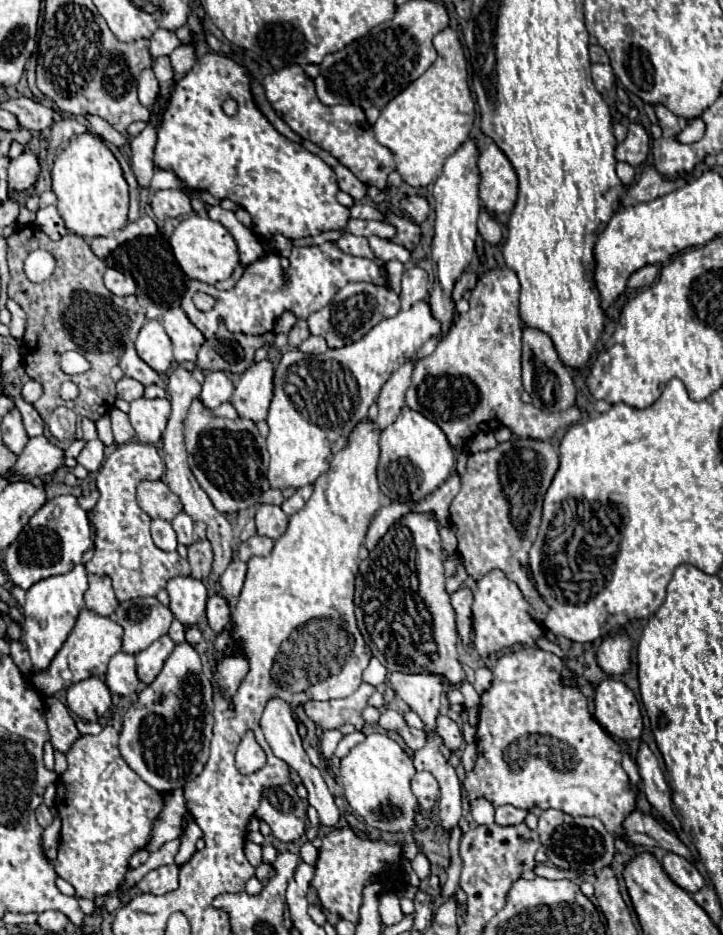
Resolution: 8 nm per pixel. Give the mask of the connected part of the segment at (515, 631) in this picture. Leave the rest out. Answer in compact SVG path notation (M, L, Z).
M497 569L487 573L481 581L477 581L477 593L473 601L473 633L475 633L473 643L477 653L481 657L489 657L491 653L503 647L511 647L515 643L535 645L535 639L537 635L543 633L543 627L529 617L527 609L529 605L523 599L519 587Z

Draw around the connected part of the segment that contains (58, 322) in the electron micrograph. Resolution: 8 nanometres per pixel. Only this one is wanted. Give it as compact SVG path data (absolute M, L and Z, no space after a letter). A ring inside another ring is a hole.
M21 227L11 237L7 237L9 253L9 273L11 281L7 285L7 295L17 301L23 311L27 313L27 329L23 335L23 347L25 357L23 365L31 379L37 379L43 385L43 395L33 403L41 419L47 423L53 409L59 405L69 407L75 411L79 419L91 419L97 421L101 415L109 413L115 403L115 381L111 379L109 371L119 363L119 357L123 355L127 337L137 335L137 331L145 325L145 309L139 305L135 295L129 297L117 297L103 285L103 273L105 263L97 259L87 241L75 233L67 233L59 241L51 241L41 229L37 227ZM35 249L47 249L57 257L57 267L53 275L33 285L23 273L23 261L25 257ZM25 289L25 291L15 291ZM65 351L77 351L81 353L89 363L91 369L83 375L65 375L59 367L59 357ZM63 381L73 381L79 385L79 395L75 401L63 401L59 397L59 387Z

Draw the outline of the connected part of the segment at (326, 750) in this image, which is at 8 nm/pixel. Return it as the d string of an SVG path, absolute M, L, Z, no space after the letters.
M335 729L335 731L325 731L323 737L321 737L321 743L323 743L323 747L321 747L321 757L323 757L325 765L327 765L327 769L333 767L333 765L331 765L331 757L333 757L335 747L337 747L337 743L339 743L341 739L343 739L343 733L341 733L339 729Z

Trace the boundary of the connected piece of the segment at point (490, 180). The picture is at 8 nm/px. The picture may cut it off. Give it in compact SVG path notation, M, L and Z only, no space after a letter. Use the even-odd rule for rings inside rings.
M489 143L479 157L479 197L491 213L511 213L519 193L517 173L507 159L507 155L495 145Z

